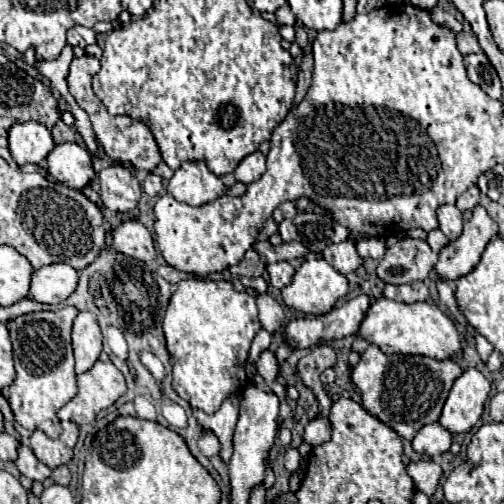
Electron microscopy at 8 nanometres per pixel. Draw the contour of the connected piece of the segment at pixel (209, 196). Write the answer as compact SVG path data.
M184 162L168 182L166 188L178 202L202 206L226 194L226 186L212 174L204 162Z

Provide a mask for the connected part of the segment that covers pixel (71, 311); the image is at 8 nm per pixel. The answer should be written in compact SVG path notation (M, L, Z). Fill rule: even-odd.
M64 306L48 312L22 314L8 322L16 362L16 378L6 390L10 408L22 428L30 432L42 430L48 438L56 438L60 434L60 420L56 412L76 396L74 356L70 344L70 330L76 314L76 308Z

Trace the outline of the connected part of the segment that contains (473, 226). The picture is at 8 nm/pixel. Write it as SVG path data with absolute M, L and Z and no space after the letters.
M476 206L474 216L464 222L462 236L452 240L446 248L440 250L440 258L434 266L434 272L448 282L466 276L480 262L486 244L496 236L498 236L496 222L482 206Z

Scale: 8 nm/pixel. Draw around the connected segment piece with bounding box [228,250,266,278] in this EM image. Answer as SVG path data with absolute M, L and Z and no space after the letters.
M248 250L244 254L244 260L240 260L240 264L234 264L232 268L228 268L230 274L236 274L236 276L262 276L264 274L264 264L260 262L258 254L254 250Z

